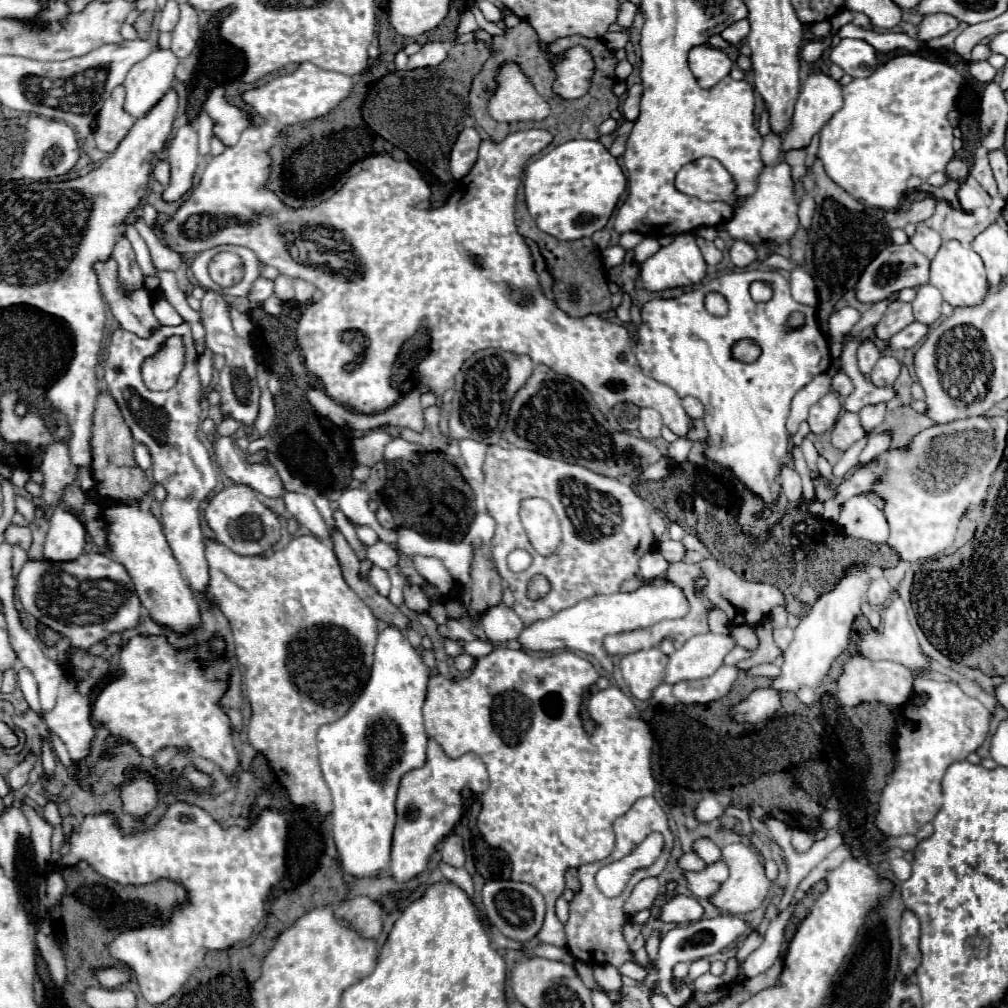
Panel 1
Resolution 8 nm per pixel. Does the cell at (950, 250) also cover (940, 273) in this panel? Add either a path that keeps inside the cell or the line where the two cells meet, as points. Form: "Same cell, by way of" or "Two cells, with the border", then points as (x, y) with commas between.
Same cell, by way of (942, 261)

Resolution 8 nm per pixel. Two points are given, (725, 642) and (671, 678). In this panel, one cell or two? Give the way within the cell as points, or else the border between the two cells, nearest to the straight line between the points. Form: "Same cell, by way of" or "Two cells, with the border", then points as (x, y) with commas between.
Same cell, by way of (676, 675)

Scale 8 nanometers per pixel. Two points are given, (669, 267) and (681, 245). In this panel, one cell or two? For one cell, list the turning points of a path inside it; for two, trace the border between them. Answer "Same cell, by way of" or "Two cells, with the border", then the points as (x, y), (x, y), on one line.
Same cell, by way of (668, 254)

